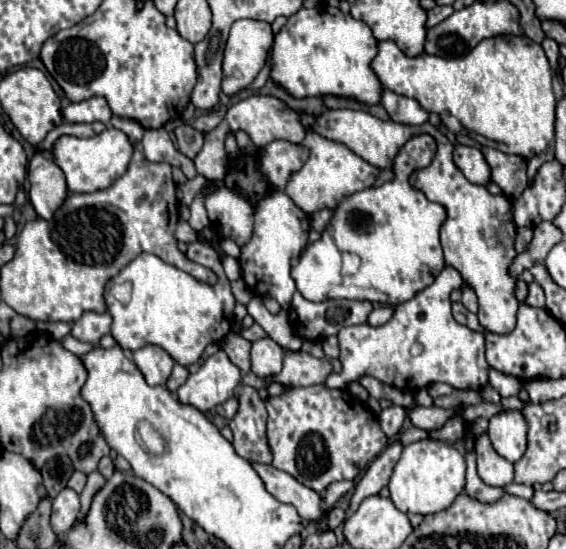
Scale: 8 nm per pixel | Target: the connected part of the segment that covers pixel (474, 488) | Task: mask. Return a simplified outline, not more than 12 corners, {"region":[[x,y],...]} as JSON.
{"region":[[474,452],[466,454],[464,492],[480,502],[498,500],[504,490],[488,486],[476,474]]}

